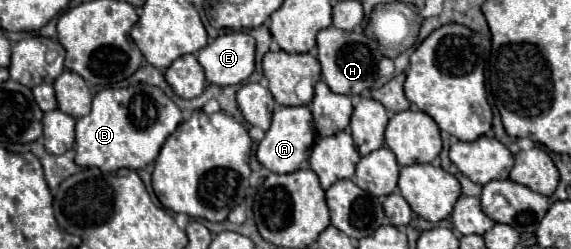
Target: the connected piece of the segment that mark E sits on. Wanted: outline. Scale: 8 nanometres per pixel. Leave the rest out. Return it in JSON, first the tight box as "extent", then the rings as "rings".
{"extent":[196,32,256,86],"rings":[[[228,32],[212,40],[206,48],[202,48],[196,58],[202,64],[206,72],[206,80],[216,86],[230,86],[230,84],[242,84],[252,72],[254,72],[254,52],[256,42],[246,32]]]}

